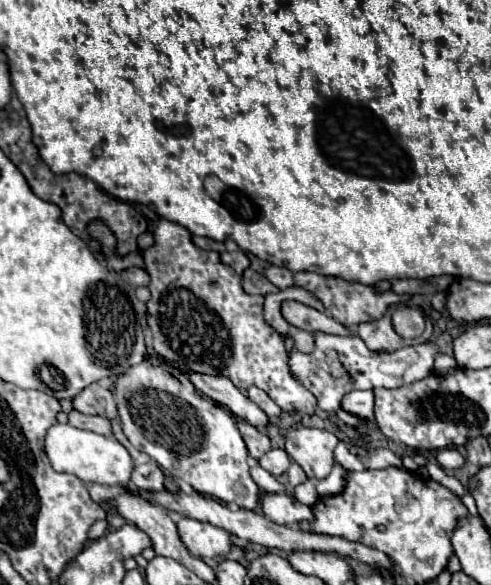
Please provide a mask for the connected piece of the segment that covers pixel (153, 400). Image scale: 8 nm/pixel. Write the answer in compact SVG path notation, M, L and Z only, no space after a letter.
M145 359L143 363L129 367L117 377L113 395L117 401L123 433L133 447L155 459L163 471L171 473L177 479L183 479L197 493L211 495L215 499L221 499L223 503L237 503L243 509L255 509L259 505L261 491L249 475L249 455L237 429L235 417L213 399L203 397L185 375L173 375L163 367L155 367L151 359Z

